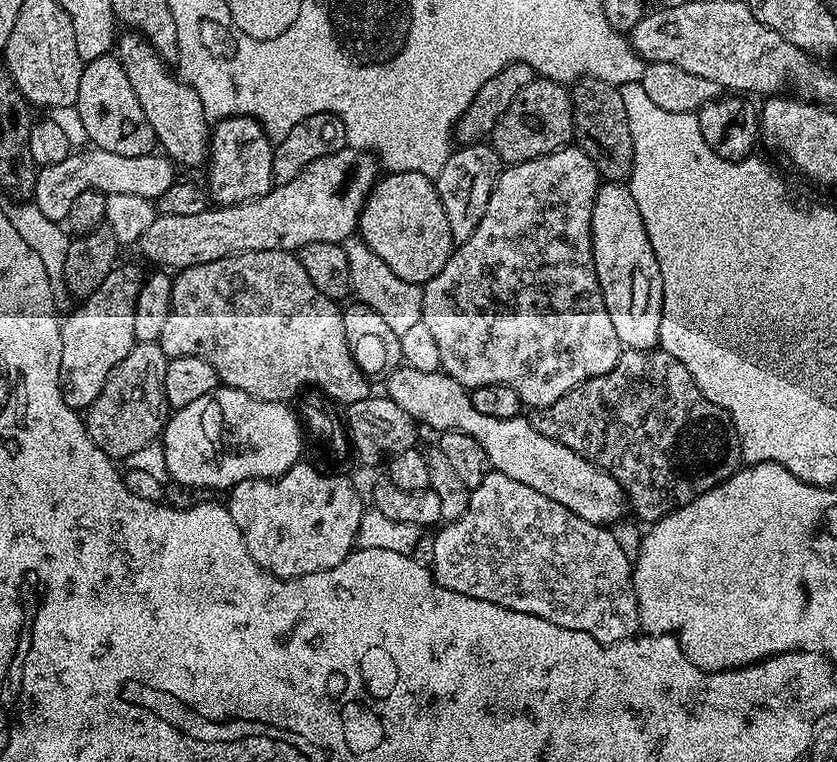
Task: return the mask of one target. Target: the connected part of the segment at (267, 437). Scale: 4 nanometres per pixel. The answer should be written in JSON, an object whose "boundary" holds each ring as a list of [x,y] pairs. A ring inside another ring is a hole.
{"boundary":[[[218,386],[210,394],[202,394],[202,398],[190,402],[190,406],[175,409],[167,417],[162,433],[169,477],[188,488],[230,490],[238,482],[271,480],[282,475],[301,459],[300,447],[305,440],[297,413],[288,407],[278,400],[259,400],[242,390]]]}

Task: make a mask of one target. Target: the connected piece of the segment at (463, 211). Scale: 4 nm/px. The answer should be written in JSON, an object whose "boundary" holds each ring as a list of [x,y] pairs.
{"boundary":[[[491,143],[466,144],[457,147],[446,158],[446,166],[434,178],[436,193],[446,210],[446,222],[450,222],[450,234],[457,245],[464,244],[478,230],[478,222],[486,214],[490,194],[502,171],[500,155]]]}

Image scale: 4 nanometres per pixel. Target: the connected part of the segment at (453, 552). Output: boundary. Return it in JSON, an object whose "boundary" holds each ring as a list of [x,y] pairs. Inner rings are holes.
{"boundary":[[[489,470],[486,478],[482,478],[480,485],[471,489],[466,514],[462,514],[462,518],[457,520],[447,521],[439,531],[435,533],[434,562],[430,566],[430,571],[438,583],[446,586],[446,590],[454,590],[470,598],[482,598],[482,602],[494,602],[494,606],[502,606],[506,610],[534,614],[534,618],[546,618],[546,622],[554,622],[554,626],[566,626],[566,630],[582,630],[582,634],[590,634],[590,638],[603,644],[617,644],[641,631],[638,598],[632,585],[634,564],[630,556],[624,553],[623,546],[616,541],[612,530],[578,518],[578,514],[566,510],[566,506],[558,506],[558,502],[546,498],[546,494],[538,494],[538,490],[530,490],[530,486],[522,486],[522,482],[514,482],[514,478],[506,478],[506,474]]]}

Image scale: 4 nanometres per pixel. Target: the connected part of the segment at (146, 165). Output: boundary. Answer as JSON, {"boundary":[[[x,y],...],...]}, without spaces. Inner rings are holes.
{"boundary":[[[95,146],[89,149],[89,152],[73,151],[62,162],[54,162],[54,166],[37,171],[32,200],[46,218],[57,222],[67,221],[70,206],[78,194],[101,192],[105,197],[110,194],[138,194],[138,198],[155,202],[162,194],[166,194],[166,190],[170,190],[172,184],[177,183],[177,169],[163,154],[126,158],[126,154],[110,154],[110,150]]]}

